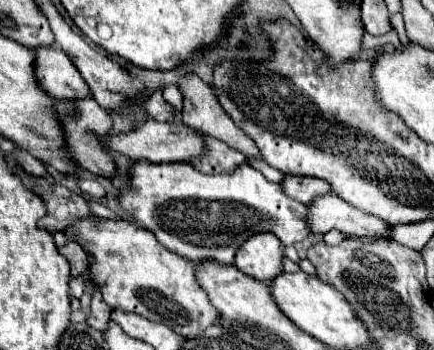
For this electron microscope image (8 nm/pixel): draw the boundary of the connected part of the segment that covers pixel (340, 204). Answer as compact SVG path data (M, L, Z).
M335 195L317 197L317 201L313 201L313 205L307 207L309 213L305 215L305 223L309 225L309 231L315 235L325 235L331 229L337 229L353 237L389 235L389 225L385 221L351 207Z

